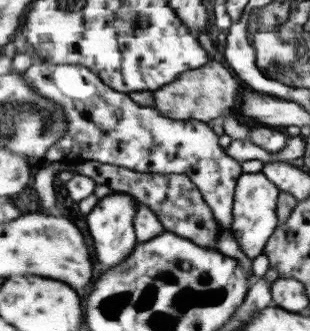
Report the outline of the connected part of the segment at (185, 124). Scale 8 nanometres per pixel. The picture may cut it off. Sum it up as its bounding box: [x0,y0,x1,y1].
[23,61,242,229]

